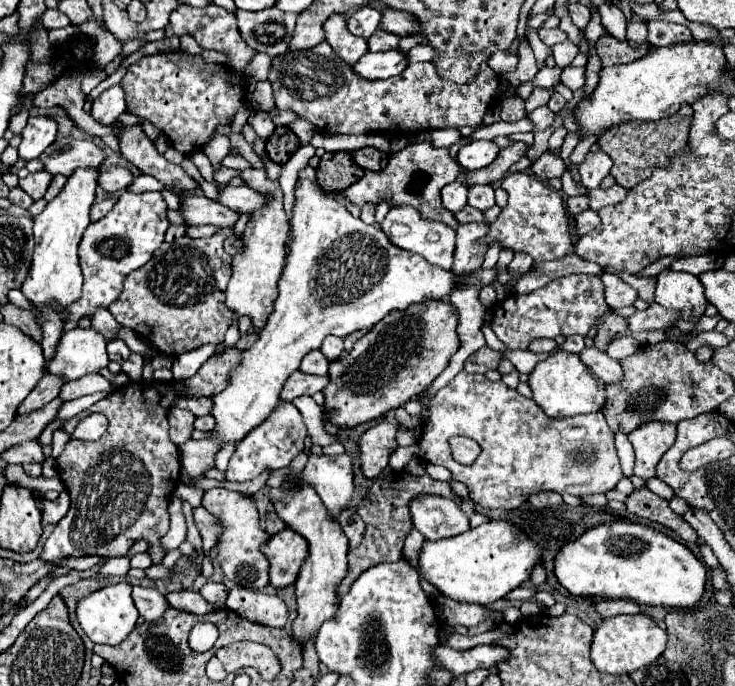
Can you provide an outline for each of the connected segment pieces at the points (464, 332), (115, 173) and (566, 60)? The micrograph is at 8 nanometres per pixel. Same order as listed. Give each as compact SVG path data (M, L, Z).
M456 287L456 293L452 293L452 297L448 297L448 301L458 307L458 335L460 335L460 349L456 351L456 355L450 359L446 371L442 371L440 379L436 379L426 393L422 393L422 399L432 397L432 393L436 393L442 385L446 385L456 373L460 373L464 369L464 361L468 359L470 353L474 353L478 347L484 345L484 335L482 335L482 325L484 325L484 315L486 315L486 307L480 303L478 293L482 289L480 287Z
M110 167L110 169L102 171L98 177L98 185L108 193L124 191L126 187L130 187L132 181L134 181L134 175L126 167Z
M568 39L564 41L564 43L558 43L554 49L552 49L552 57L556 59L556 65L558 67L568 67L572 61L574 61L574 57L578 55L578 47L574 45L574 43L570 43Z

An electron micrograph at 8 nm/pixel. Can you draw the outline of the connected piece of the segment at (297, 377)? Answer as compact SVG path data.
M294 371L290 379L284 383L280 397L284 401L292 401L300 395L314 395L318 391L324 391L328 383L328 375L306 375L302 371Z

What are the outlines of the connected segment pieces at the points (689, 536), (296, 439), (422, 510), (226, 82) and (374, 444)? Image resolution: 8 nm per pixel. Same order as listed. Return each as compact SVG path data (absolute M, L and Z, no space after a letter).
M636 487L624 501L626 509L632 513L632 515L638 515L638 517L644 517L644 519L650 519L650 521L656 521L664 527L670 527L672 531L676 531L682 539L686 539L688 543L696 543L698 541L698 535L696 531L690 527L690 523L674 513L668 505L668 501L656 493L652 493L648 487Z
M280 403L264 423L260 423L254 431L250 431L250 435L246 435L246 439L242 439L242 443L238 443L226 469L226 481L252 481L264 469L274 471L286 467L304 449L306 435L306 423L300 411L292 403Z
M424 495L410 503L410 513L414 527L428 539L438 541L446 537L456 537L470 529L466 513L450 499Z
M186 51L146 55L128 67L120 81L126 93L126 107L130 113L148 119L164 133L174 149L182 155L202 151L202 147L214 137L216 127L230 125L234 115L246 105L246 87L230 85L234 71L228 65L208 63L202 55L190 55Z
M380 421L378 425L370 427L358 441L360 445L360 465L366 477L378 477L384 467L388 467L390 455L396 451L396 433L398 423L394 421Z

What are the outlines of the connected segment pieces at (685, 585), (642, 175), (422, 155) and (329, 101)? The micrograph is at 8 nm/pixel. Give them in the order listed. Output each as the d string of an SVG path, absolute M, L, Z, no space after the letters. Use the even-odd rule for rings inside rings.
M604 523L582 537L566 543L556 555L554 573L558 581L576 597L588 599L630 599L638 605L688 609L702 601L706 593L706 565L682 543L640 523Z
M682 105L678 113L664 117L660 121L630 121L622 123L618 127L612 127L598 139L604 153L608 153L614 161L612 175L616 177L616 183L630 189L642 179L648 179L654 169L668 167L676 155L688 155L688 137L690 137L690 119L692 119L692 107Z
M412 143L406 149L402 149L400 153L392 155L386 169L378 171L378 173L364 173L364 177L354 183L352 187L348 187L346 191L324 191L324 195L330 195L332 199L336 199L338 195L342 195L348 203L356 205L356 207L378 207L382 201L386 201L390 207L398 207L398 205L410 205L416 207L426 219L434 219L434 221L442 221L450 227L458 227L458 221L454 217L454 213L446 211L446 207L442 207L442 187L446 187L448 183L456 181L460 173L460 165L450 157L448 149L434 149L430 143Z
M326 41L320 43L320 45L314 47L314 49L288 51L288 53L284 53L284 55L278 55L278 57L274 59L274 63L272 63L272 73L270 73L268 79L272 81L274 99L276 99L276 107L278 107L278 109L290 109L290 111L298 113L300 117L306 117L312 125L316 125L318 131L324 131L324 133L354 133L354 135L358 135L358 133L380 133L380 135L386 135L386 131L398 131L398 133L404 133L404 131L406 131L406 133L412 133L412 135L414 135L414 133L422 133L422 131L428 131L428 129L460 129L460 127L472 127L472 129L476 129L476 127L482 125L482 119L484 119L486 111L492 107L492 103L498 103L498 101L500 101L500 77L488 67L488 59L486 59L486 63L482 63L478 75L474 75L474 79L470 79L470 83L464 83L462 87L458 87L458 83L450 83L448 79L442 79L442 77L438 75L438 69L436 69L432 63L412 63L412 65L408 65L408 69L406 69L402 75L398 75L398 77L394 77L394 79L382 79L382 81L376 79L376 81L370 81L370 79L358 77L358 75L354 73L352 65L342 63L342 59L338 59L338 57L334 55L334 49L332 49Z

